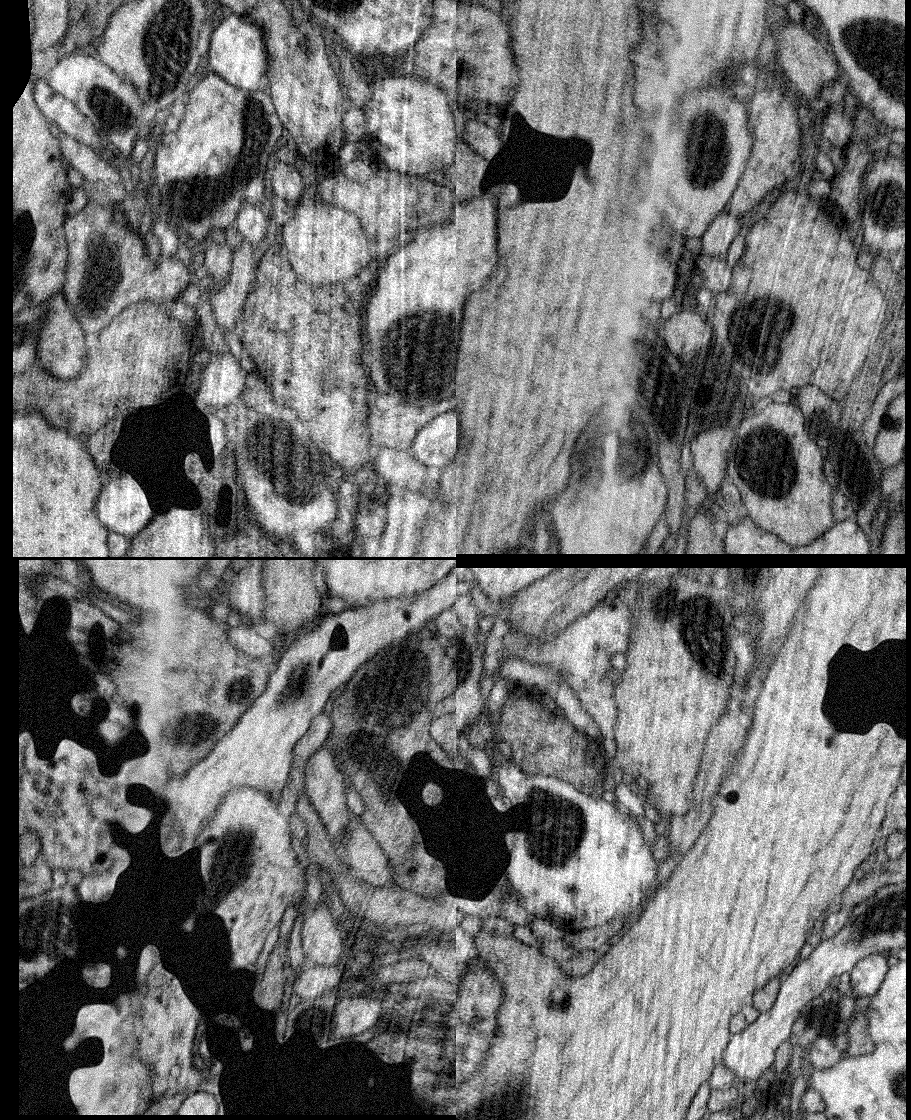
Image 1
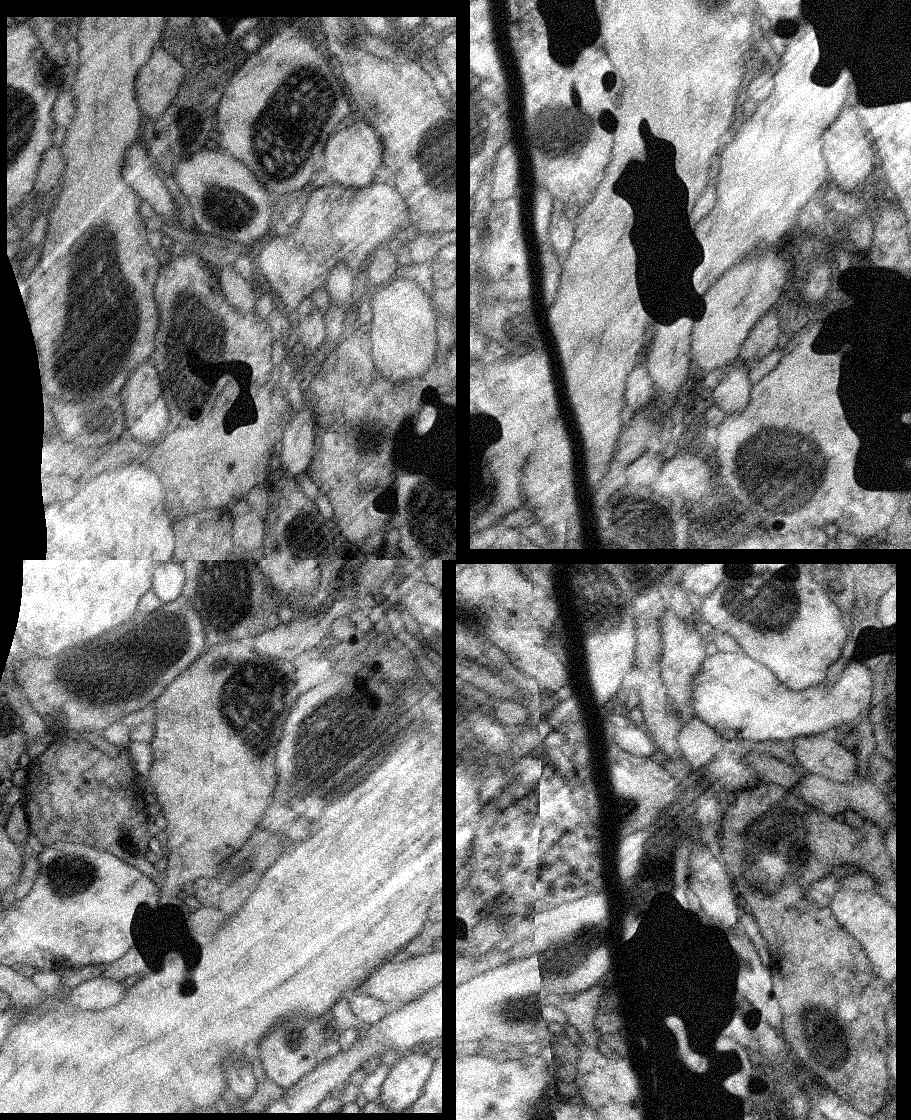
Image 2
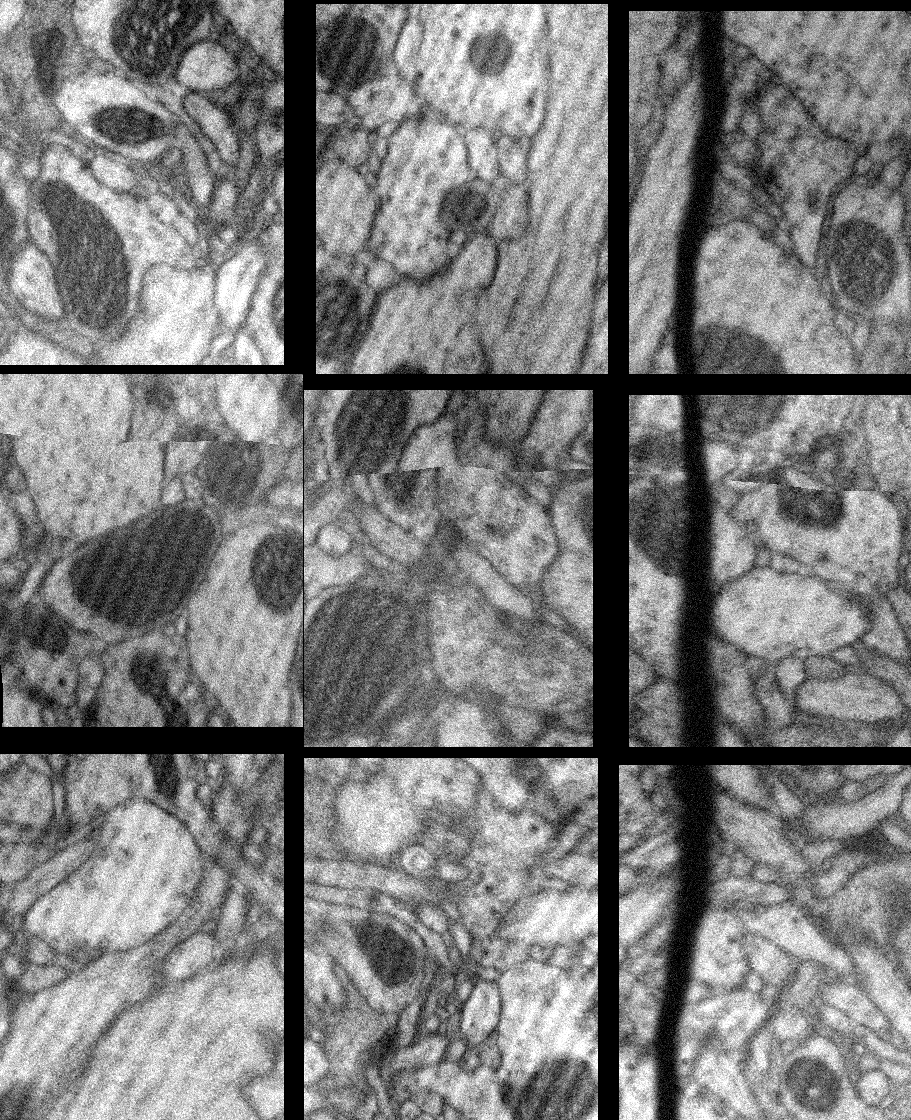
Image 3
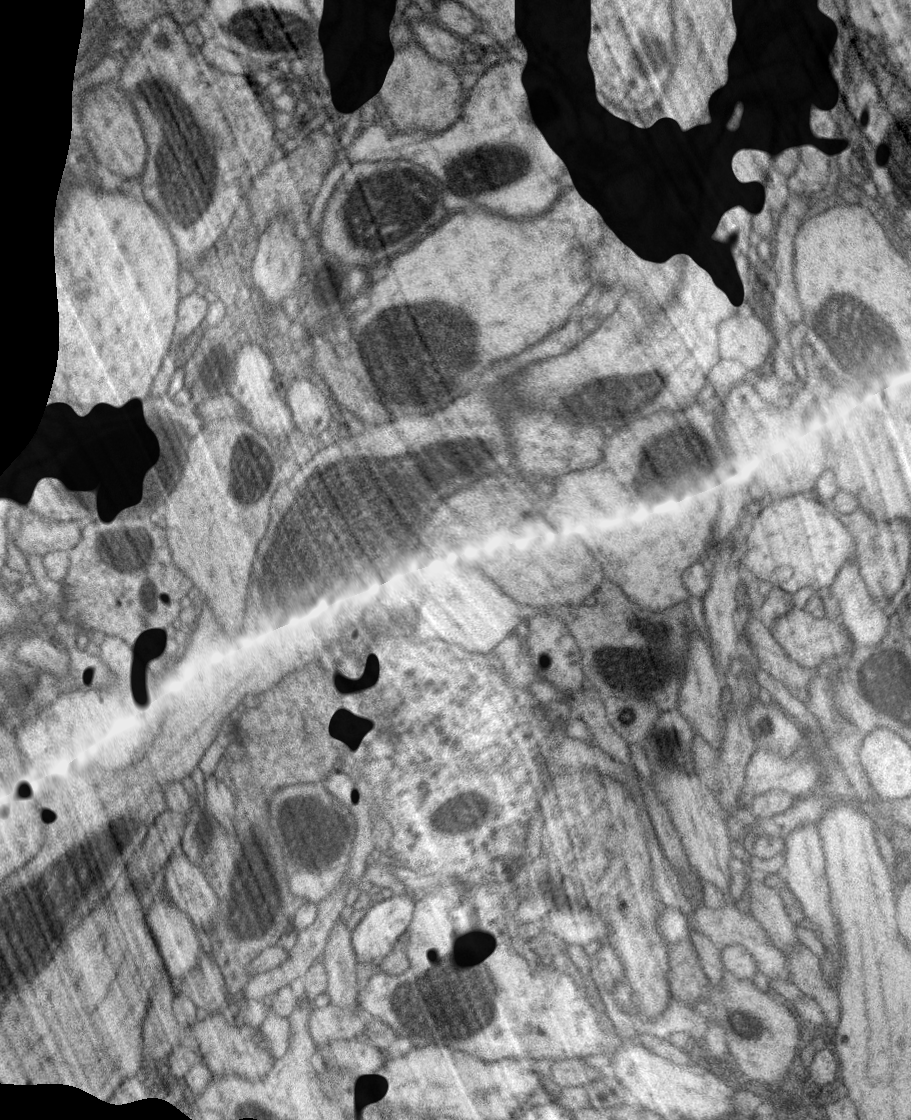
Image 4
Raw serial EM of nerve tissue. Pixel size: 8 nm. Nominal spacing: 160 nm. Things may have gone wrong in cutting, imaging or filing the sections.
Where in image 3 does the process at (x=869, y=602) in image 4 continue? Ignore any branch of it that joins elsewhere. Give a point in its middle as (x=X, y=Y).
(x=884, y=669)

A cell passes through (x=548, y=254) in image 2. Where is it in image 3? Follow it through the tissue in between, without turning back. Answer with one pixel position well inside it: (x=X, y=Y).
(x=510, y=220)

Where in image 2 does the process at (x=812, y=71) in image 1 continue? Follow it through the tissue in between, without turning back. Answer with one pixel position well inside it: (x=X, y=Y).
(x=849, y=159)

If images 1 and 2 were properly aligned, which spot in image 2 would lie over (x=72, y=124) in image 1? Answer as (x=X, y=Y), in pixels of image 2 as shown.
(x=168, y=216)

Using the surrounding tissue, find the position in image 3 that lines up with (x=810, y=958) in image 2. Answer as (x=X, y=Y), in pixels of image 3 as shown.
(x=872, y=853)

